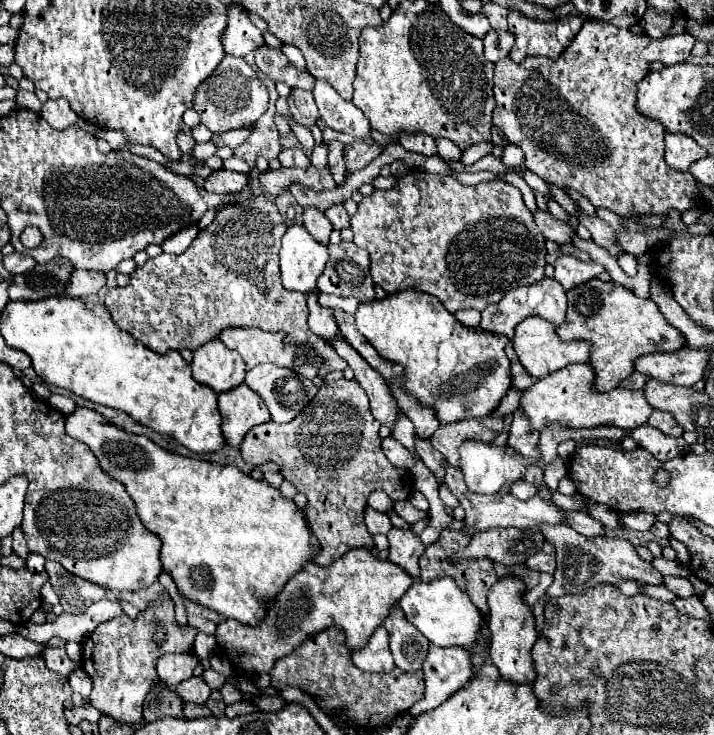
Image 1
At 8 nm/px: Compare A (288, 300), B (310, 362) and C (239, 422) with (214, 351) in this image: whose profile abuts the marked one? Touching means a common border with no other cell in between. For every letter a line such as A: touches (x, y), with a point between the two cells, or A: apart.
A: touches (205, 342)
B: touches (234, 350)
C: touches (230, 389)

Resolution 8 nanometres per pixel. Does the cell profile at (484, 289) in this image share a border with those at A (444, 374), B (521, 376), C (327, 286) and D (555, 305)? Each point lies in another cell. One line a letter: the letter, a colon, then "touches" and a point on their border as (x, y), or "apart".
A: touches (425, 293)
B: apart
C: touches (369, 260)
D: touches (511, 289)

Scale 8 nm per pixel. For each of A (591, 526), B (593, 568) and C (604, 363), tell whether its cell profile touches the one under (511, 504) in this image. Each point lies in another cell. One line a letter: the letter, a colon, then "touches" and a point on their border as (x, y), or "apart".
A: touches (564, 515)
B: touches (550, 523)
C: apart

